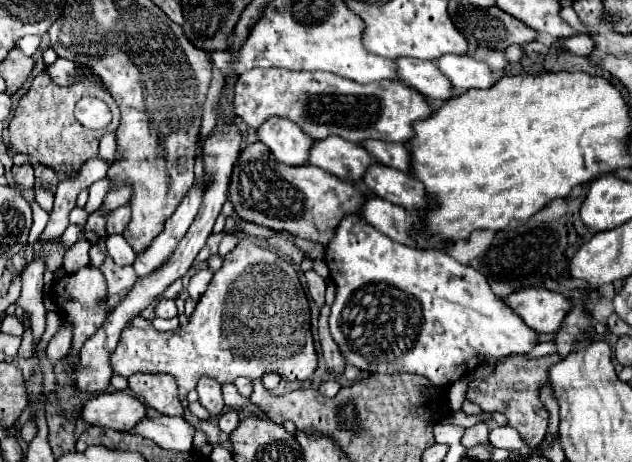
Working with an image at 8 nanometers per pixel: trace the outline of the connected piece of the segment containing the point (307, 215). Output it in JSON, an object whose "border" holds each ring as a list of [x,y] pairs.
{"border":[[[257,141],[245,145],[245,149],[239,153],[237,163],[233,165],[229,201],[233,203],[235,213],[245,221],[269,229],[283,229],[301,239],[315,239],[319,243],[327,243],[343,215],[359,213],[365,195],[359,193],[351,183],[341,181],[339,177],[319,167],[289,167],[277,163],[271,157],[269,149]]]}

